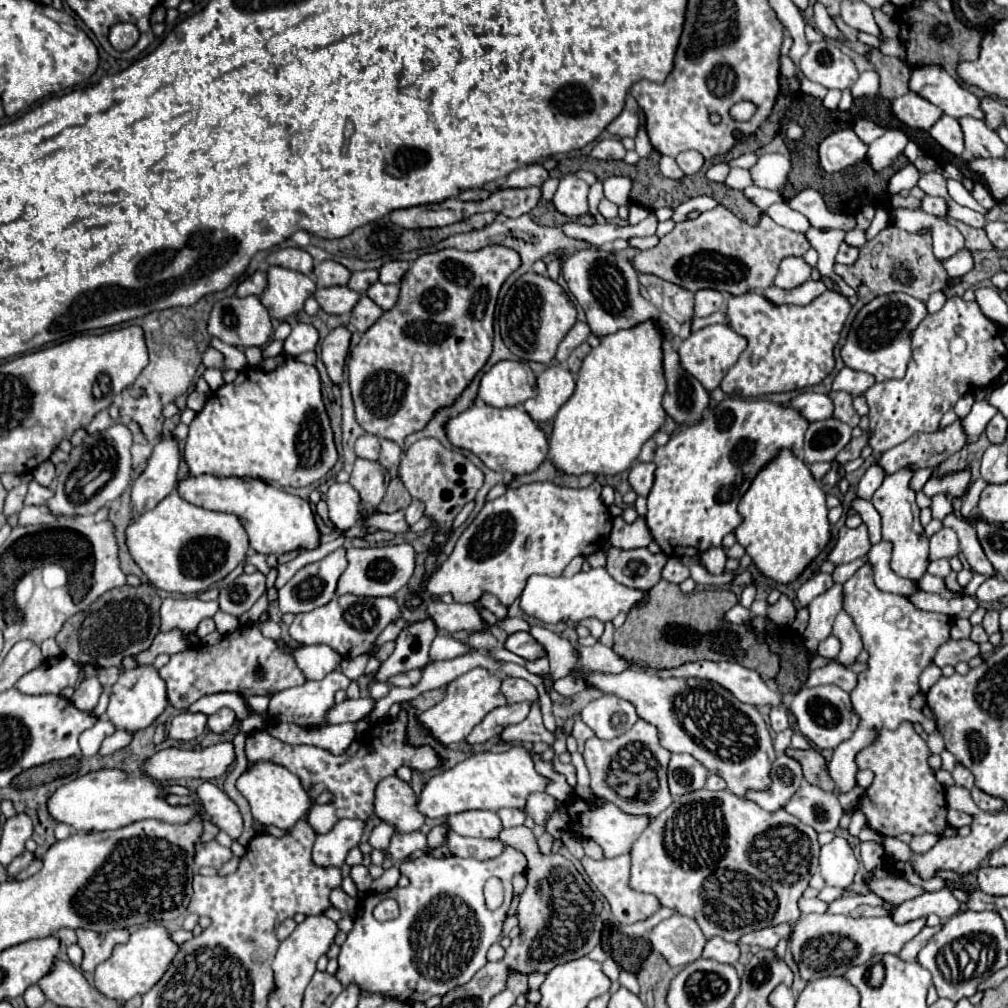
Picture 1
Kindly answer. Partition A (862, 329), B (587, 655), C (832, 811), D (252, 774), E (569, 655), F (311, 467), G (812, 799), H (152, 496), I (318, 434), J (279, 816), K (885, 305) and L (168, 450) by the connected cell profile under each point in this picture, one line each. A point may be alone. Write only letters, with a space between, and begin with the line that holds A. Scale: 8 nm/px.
A K
B
C G
D J
E
F I
H L

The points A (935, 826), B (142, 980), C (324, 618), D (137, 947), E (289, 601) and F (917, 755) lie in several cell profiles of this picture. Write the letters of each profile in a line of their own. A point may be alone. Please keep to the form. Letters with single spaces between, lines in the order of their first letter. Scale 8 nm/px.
A F
B D
C
E

